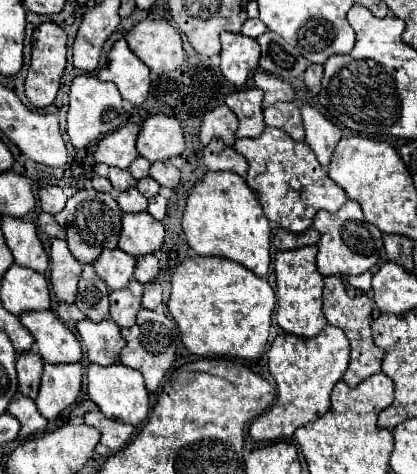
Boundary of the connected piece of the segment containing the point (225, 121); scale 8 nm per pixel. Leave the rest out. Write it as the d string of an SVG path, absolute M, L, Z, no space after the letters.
M220 105L204 115L200 127L200 141L208 145L214 137L218 137L226 143L226 147L232 147L236 139L236 129L238 129L236 115L226 105Z

